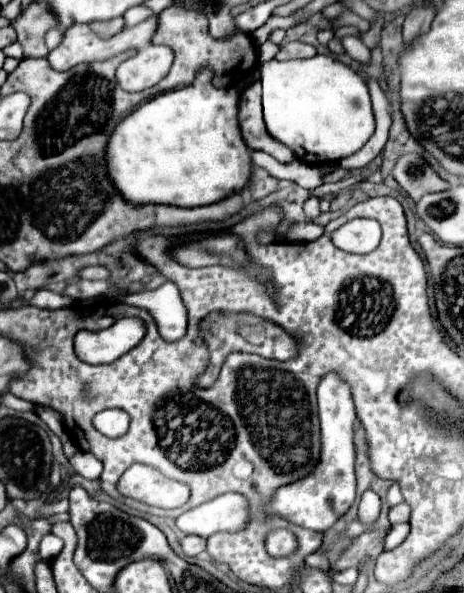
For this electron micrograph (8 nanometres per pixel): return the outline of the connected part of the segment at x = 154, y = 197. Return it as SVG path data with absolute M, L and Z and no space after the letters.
M200 69L192 85L162 93L134 113L124 117L106 149L108 175L118 191L130 203L170 203L178 207L200 207L218 203L234 193L240 193L252 175L252 151L246 149L238 125L238 101L236 89L216 89L210 83L210 69Z

